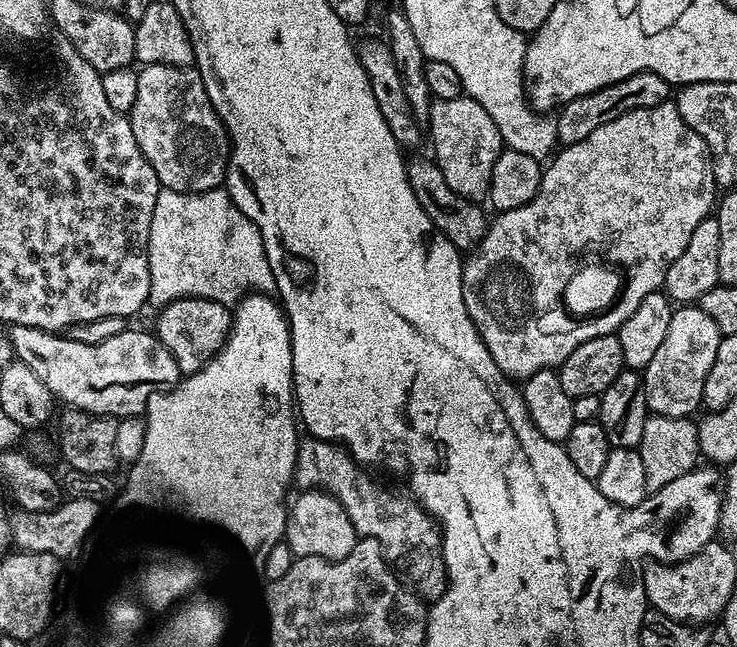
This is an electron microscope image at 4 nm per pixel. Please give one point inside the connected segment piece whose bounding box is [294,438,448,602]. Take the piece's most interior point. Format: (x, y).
(396, 521)

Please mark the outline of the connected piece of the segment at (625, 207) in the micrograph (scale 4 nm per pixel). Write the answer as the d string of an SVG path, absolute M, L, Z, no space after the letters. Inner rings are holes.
M675 103L635 108L606 122L606 126L598 126L590 138L561 147L543 169L535 198L509 212L499 213L469 255L473 256L464 260L462 294L466 298L466 310L494 362L513 381L523 382L538 370L559 369L560 363L570 358L582 342L619 333L626 318L638 310L642 298L663 289L674 258L686 250L694 226L709 219L717 200L712 155L701 136L686 126ZM596 252L600 256L612 256L612 260L624 260L632 268L628 296L620 300L616 312L608 312L600 320L572 316L564 308L564 291L582 261Z

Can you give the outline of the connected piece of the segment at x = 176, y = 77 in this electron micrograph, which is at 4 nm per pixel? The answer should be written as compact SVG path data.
M165 64L143 65L138 71L138 95L134 98L130 119L134 138L146 162L154 166L154 174L158 174L161 188L179 192L205 192L224 184L224 176L228 173L230 151L228 132L214 110L204 89L202 78L195 67L179 68Z

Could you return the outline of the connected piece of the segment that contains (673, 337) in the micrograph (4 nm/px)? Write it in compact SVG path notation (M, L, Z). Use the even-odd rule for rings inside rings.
M680 306L673 311L666 339L662 346L658 346L654 358L650 358L650 362L642 369L649 413L688 418L696 407L701 407L706 374L710 374L710 366L714 366L721 335L714 318L710 318L710 314L703 312L700 307Z

